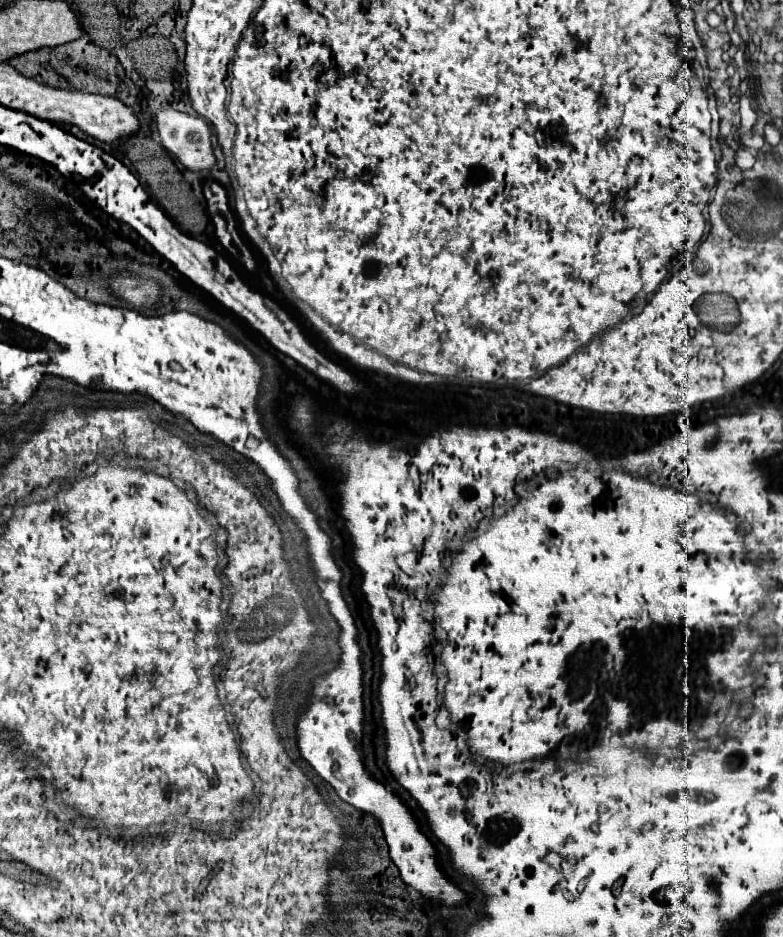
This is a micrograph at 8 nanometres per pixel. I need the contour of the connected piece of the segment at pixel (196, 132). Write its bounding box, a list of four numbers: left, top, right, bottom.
[155,109,215,173]

